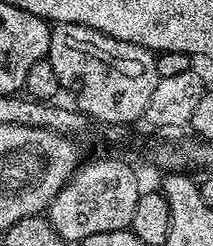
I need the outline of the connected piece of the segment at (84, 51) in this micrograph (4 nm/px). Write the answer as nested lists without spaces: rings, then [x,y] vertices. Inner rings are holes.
[[[77,23],[52,27],[46,58],[54,65],[61,88],[76,95],[75,106],[100,125],[132,125],[135,119],[143,120],[150,96],[161,79],[153,52]]]

